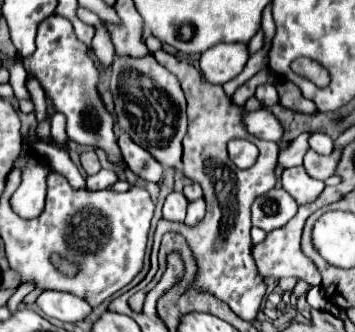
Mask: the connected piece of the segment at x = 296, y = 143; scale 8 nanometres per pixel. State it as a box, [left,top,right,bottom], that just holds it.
[277,132,309,168]

